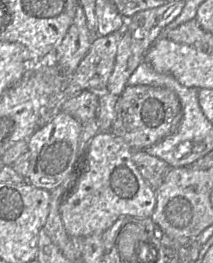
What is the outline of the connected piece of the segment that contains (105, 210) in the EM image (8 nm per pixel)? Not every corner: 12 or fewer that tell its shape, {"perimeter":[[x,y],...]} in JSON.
{"perimeter":[[111,132],[60,205],[71,238],[148,218],[156,189]]}

